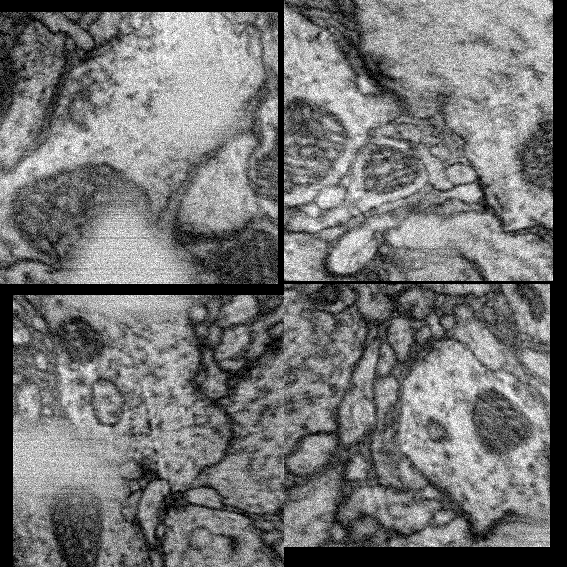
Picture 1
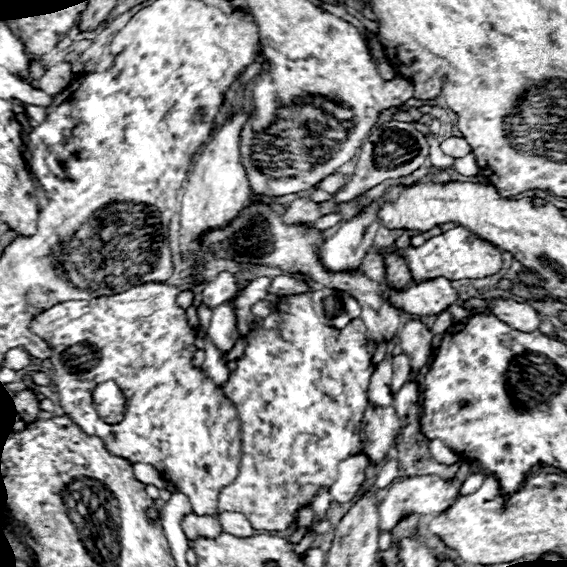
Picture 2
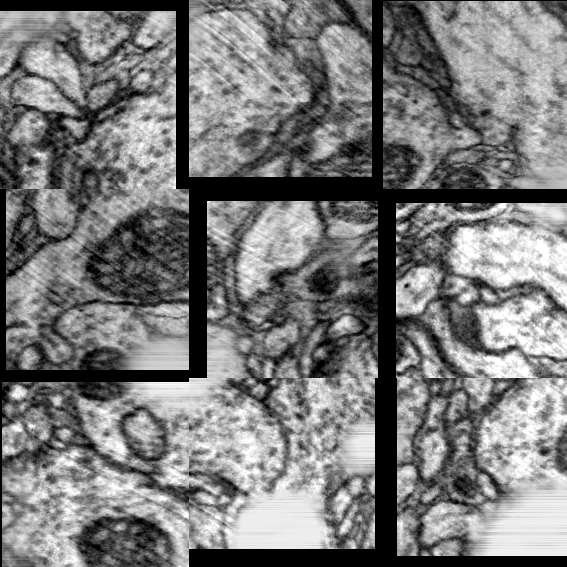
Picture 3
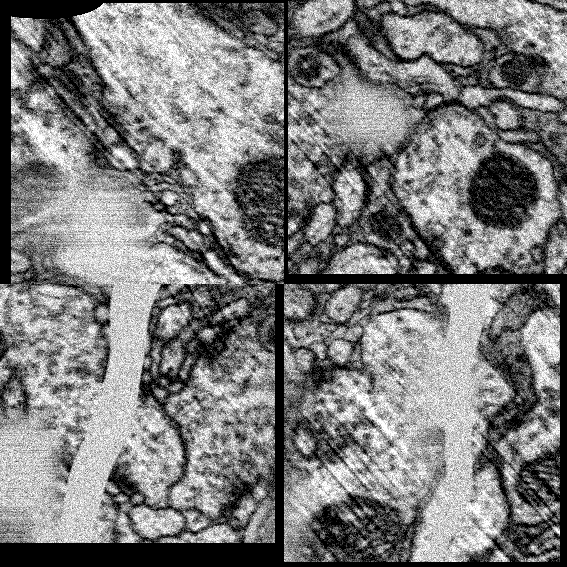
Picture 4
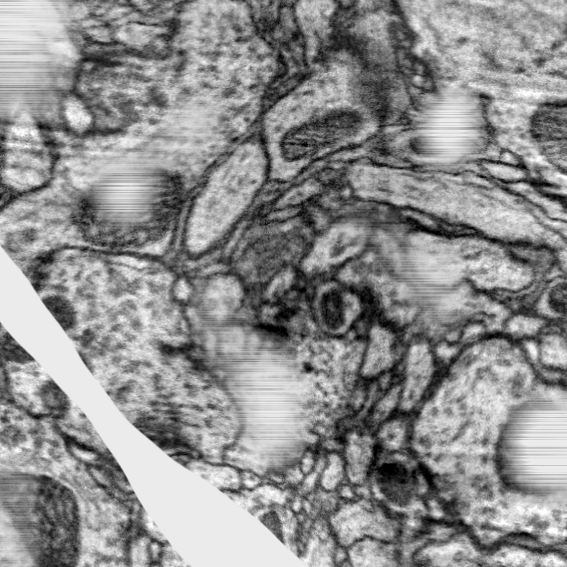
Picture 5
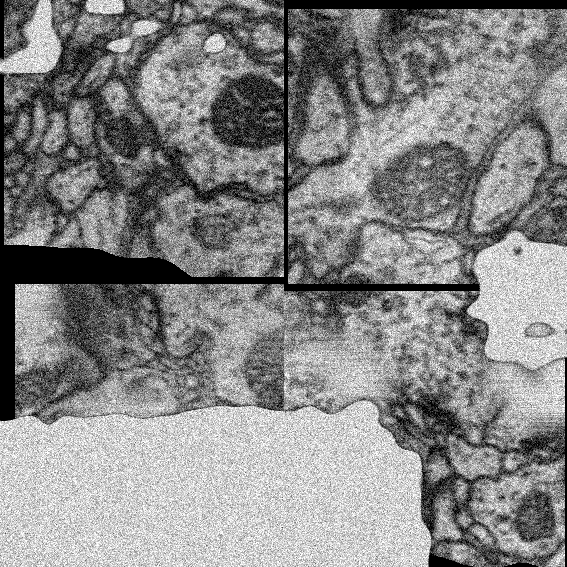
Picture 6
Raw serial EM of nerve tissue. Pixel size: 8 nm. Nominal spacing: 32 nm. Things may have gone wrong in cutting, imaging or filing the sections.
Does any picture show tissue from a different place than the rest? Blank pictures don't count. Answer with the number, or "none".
none

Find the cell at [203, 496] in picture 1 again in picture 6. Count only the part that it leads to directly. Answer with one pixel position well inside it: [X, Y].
[513, 460]

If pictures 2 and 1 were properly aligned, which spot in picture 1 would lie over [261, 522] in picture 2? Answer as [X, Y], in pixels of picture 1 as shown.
[233, 500]

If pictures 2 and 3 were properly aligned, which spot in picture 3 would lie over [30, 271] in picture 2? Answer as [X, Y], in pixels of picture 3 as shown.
[56, 268]

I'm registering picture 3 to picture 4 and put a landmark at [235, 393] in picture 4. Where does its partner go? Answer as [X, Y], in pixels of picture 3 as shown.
[333, 381]

